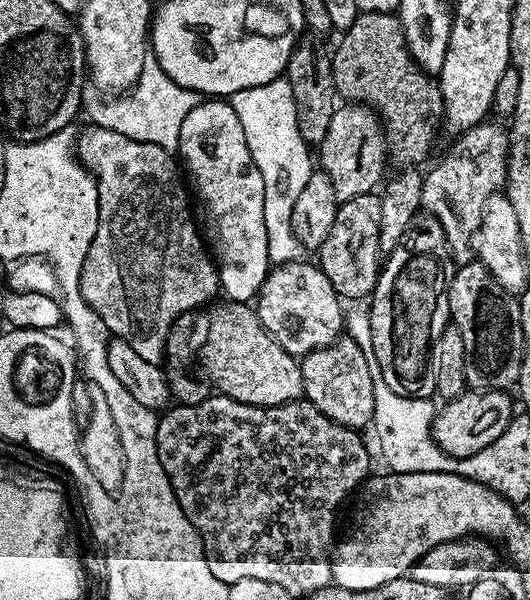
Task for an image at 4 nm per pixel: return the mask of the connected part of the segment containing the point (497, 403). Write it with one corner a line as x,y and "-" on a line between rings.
468,389
456,399
446,400
436,410
435,421
431,425
431,435
435,444
446,455
452,455
454,459
473,457
473,453
481,453
485,445
493,445
501,433
511,424
513,410
511,411
511,399
507,391
481,391

